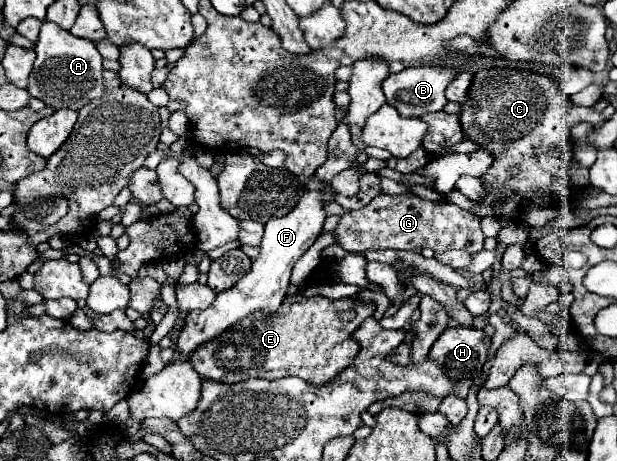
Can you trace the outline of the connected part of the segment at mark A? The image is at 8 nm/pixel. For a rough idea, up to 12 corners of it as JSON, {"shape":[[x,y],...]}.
{"shape":[[43,21],[27,85],[79,111],[105,91],[91,41]]}

